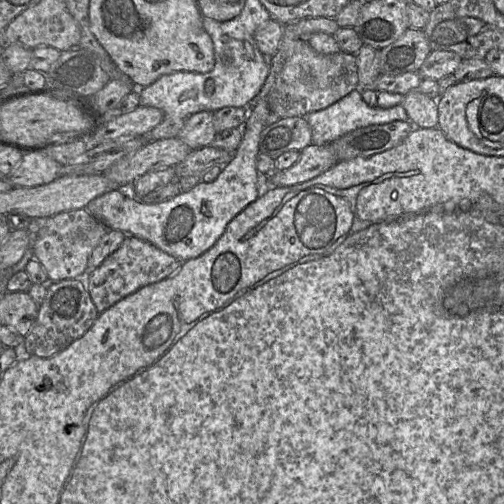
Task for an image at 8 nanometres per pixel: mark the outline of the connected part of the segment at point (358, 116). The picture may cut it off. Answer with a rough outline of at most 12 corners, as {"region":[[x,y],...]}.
{"region":[[357,88],[304,116],[313,145],[359,128],[409,121],[402,105],[370,107]]}

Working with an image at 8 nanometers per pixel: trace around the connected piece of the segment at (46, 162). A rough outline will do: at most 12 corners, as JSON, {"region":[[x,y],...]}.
{"region":[[45,153],[23,154],[13,188],[49,184],[62,165]]}

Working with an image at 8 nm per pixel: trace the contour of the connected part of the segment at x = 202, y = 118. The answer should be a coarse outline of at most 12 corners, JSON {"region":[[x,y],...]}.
{"region":[[213,113],[186,118],[177,137],[192,150],[209,146],[217,133]]}

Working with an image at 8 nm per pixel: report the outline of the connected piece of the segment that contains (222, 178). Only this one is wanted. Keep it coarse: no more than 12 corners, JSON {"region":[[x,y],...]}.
{"region":[[266,100],[215,181],[158,204],[115,189],[86,210],[181,262],[259,196]]}

